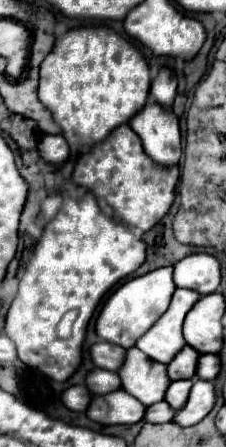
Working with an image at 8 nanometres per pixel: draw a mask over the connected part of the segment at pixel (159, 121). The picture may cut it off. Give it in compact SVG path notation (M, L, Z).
M148 103L132 117L130 127L142 139L146 155L160 167L174 167L180 161L180 127L172 111L162 111L158 103Z

